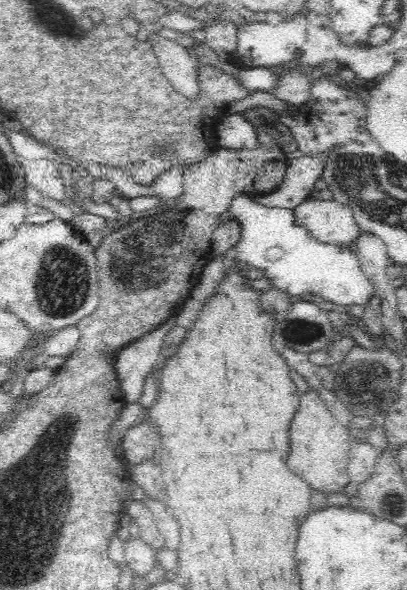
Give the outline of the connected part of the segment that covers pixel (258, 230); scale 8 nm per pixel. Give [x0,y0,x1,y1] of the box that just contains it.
[226,193,376,309]

